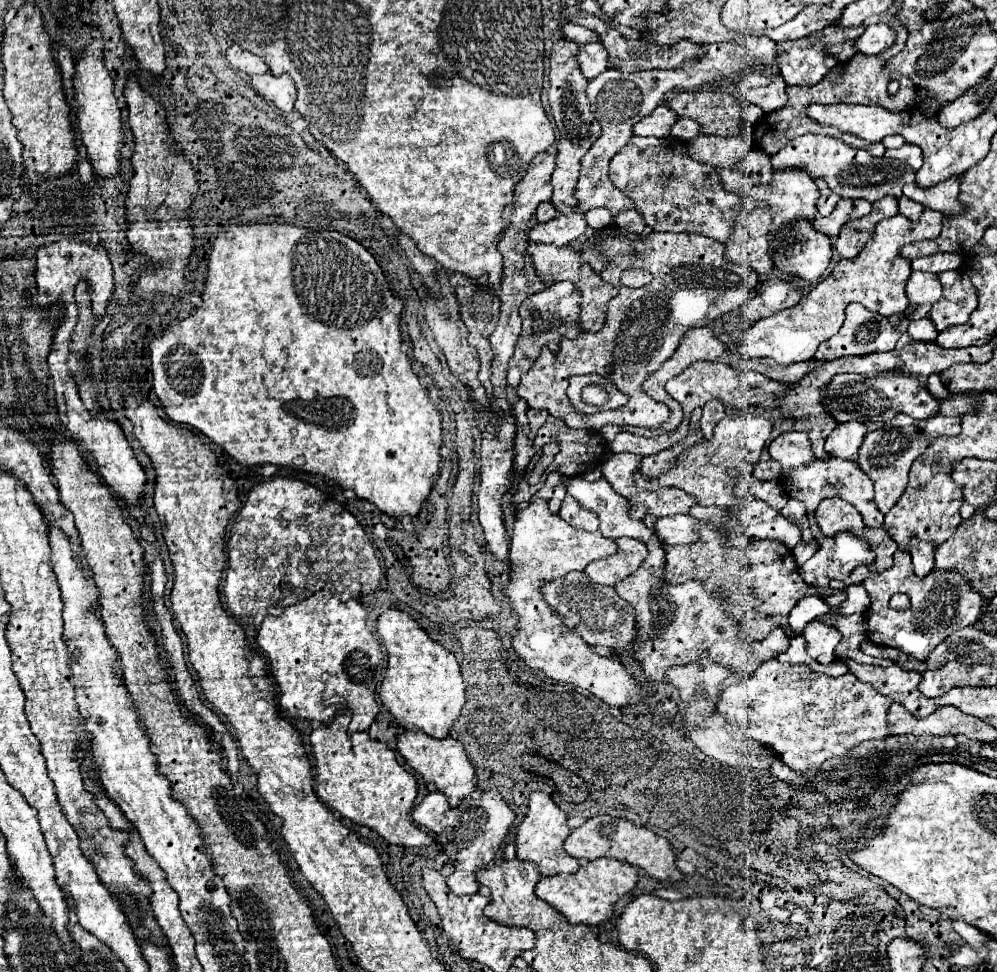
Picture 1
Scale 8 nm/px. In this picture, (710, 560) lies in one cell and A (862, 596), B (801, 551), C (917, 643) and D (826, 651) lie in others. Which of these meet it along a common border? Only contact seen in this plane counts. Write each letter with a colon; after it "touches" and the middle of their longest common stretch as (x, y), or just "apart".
A: touches (846, 613)
B: touches (794, 559)
C: touches (866, 625)
D: touches (837, 629)

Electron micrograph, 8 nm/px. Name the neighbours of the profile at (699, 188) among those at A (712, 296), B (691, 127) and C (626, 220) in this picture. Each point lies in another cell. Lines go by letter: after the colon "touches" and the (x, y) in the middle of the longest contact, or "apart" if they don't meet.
A: touches (689, 233)
B: touches (678, 139)
C: touches (643, 218)

